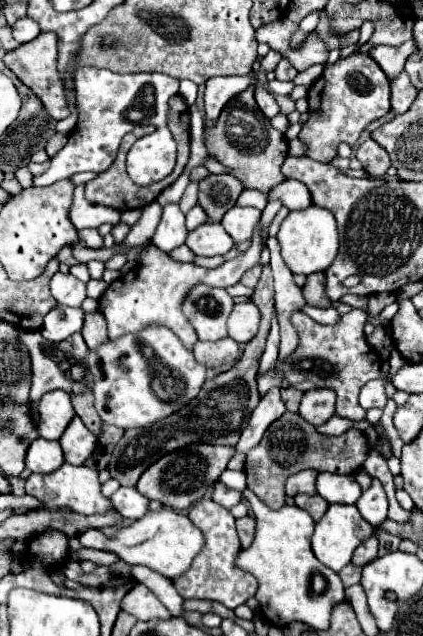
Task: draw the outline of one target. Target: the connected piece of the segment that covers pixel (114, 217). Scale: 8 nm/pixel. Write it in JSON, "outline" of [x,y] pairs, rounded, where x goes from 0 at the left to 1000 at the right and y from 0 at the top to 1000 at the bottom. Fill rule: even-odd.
{"outline":[[[191,289],[191,292],[177,292],[173,321],[163,330],[163,346],[182,362],[234,358],[248,349],[277,352],[286,346],[286,333],[248,327],[248,324],[220,324],[215,318],[206,318],[196,308],[196,289]]]}

